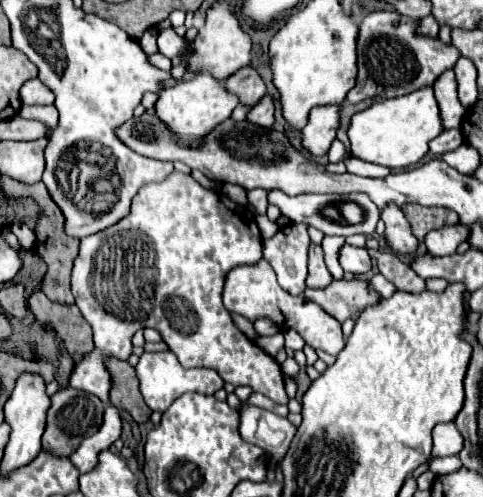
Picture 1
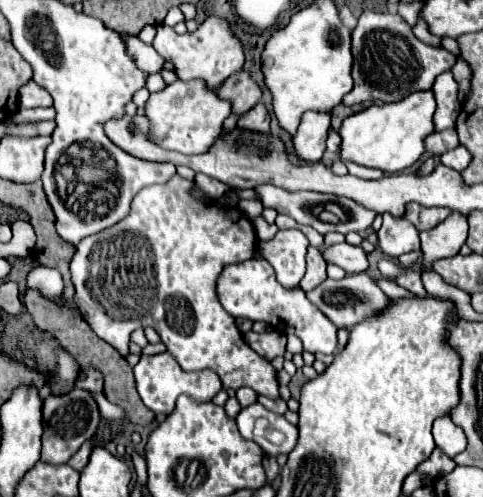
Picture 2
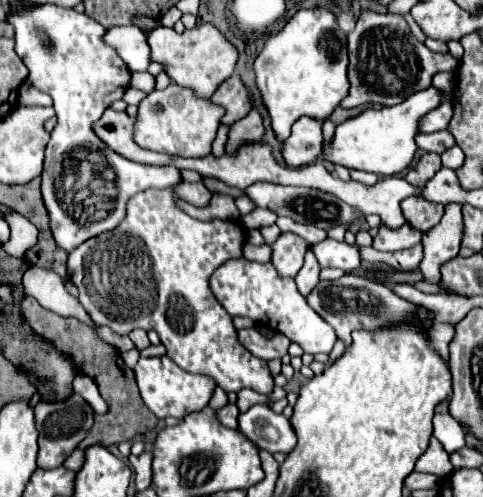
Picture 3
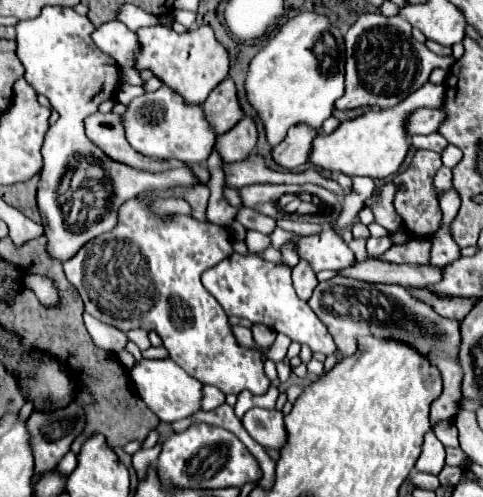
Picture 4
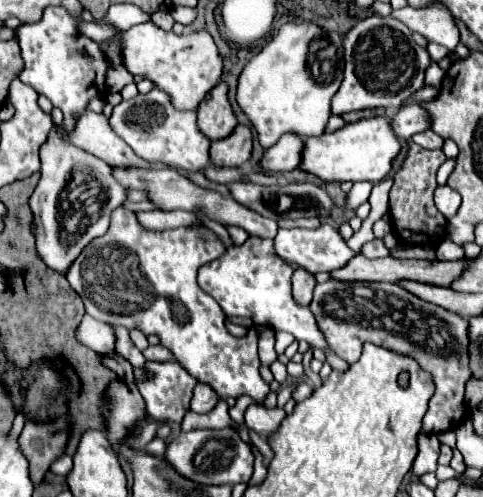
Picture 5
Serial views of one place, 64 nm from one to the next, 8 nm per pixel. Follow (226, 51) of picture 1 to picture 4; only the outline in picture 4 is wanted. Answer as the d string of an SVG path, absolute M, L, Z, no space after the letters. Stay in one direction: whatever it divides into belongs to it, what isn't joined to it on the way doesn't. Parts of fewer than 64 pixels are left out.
M146 26L136 30L138 36L138 52L134 68L138 72L150 70L164 86L172 88L176 94L184 98L184 104L202 104L206 96L226 78L228 74L228 52L214 38L210 26L200 26L192 32L176 34L166 26Z

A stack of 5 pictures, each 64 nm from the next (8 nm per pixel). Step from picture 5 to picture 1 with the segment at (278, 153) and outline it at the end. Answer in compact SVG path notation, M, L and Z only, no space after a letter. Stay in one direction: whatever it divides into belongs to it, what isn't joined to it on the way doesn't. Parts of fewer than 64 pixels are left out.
M338 106L312 108L308 124L302 130L302 146L312 156L324 156L336 138L338 130Z

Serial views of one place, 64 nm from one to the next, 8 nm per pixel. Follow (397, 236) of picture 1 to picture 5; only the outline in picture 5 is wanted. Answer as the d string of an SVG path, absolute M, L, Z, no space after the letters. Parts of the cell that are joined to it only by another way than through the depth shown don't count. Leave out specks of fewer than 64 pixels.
M372 240L362 246L360 254L364 254L366 258L382 258L382 256L388 256L388 248L382 244L382 240Z

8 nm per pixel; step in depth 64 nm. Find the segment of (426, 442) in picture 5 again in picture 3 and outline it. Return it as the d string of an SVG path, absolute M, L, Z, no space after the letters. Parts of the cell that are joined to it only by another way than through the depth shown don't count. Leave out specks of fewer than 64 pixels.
M434 436L430 438L428 450L418 458L416 470L428 472L428 474L434 474L434 476L440 476L440 478L448 476L454 470L450 460L448 460L448 452L442 448L442 444Z

